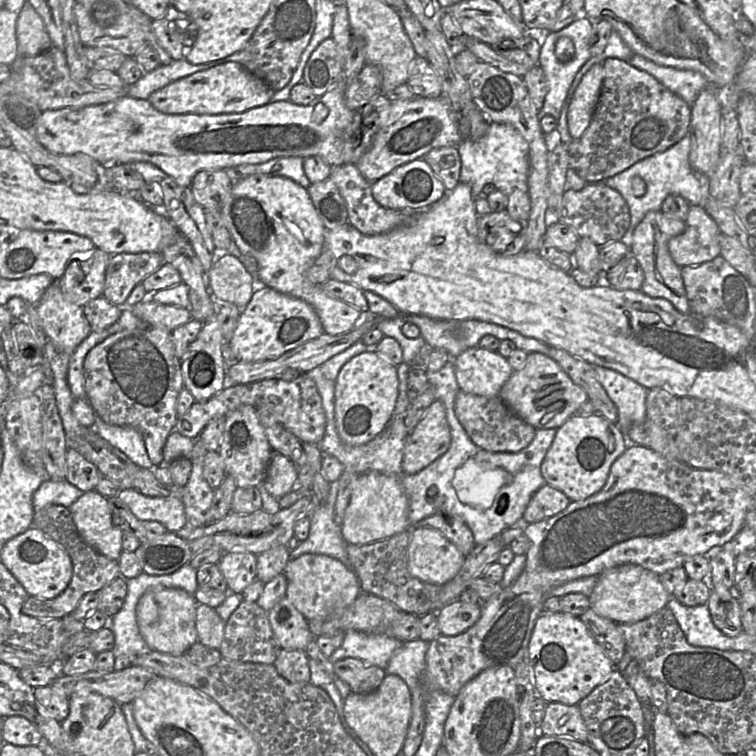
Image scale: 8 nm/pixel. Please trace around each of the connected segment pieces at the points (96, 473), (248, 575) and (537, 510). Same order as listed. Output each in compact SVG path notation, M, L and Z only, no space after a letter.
M73 448L67 449L66 466L66 480L83 492L95 490L103 478L101 472Z
M225 552L217 565L229 592L242 593L256 579L257 555L251 552Z
M545 483L533 494L524 512L522 523L529 524L552 517L563 511L570 502L562 491Z

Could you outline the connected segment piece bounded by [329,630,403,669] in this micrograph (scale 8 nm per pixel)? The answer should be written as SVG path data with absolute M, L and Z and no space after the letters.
M347 630L342 645L329 657L332 664L344 658L359 658L383 669L388 665L393 652L402 644L385 634L367 634Z

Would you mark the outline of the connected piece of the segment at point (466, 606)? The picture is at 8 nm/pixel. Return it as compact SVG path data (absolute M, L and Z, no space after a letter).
M455 599L437 611L441 634L454 636L465 632L480 618L482 604Z

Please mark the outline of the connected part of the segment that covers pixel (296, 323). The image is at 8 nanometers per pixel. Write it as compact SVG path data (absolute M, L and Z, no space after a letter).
M265 286L253 292L249 303L241 309L230 347L237 362L272 360L323 333L320 319L311 305Z

